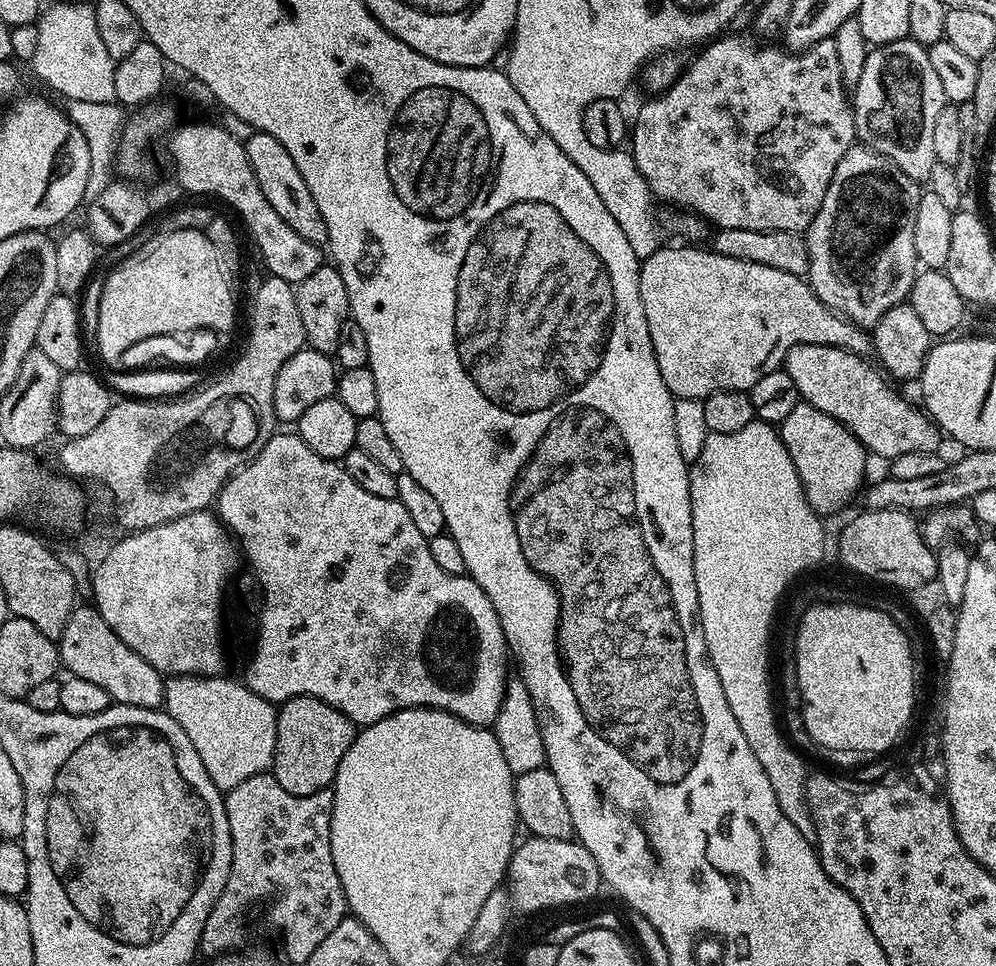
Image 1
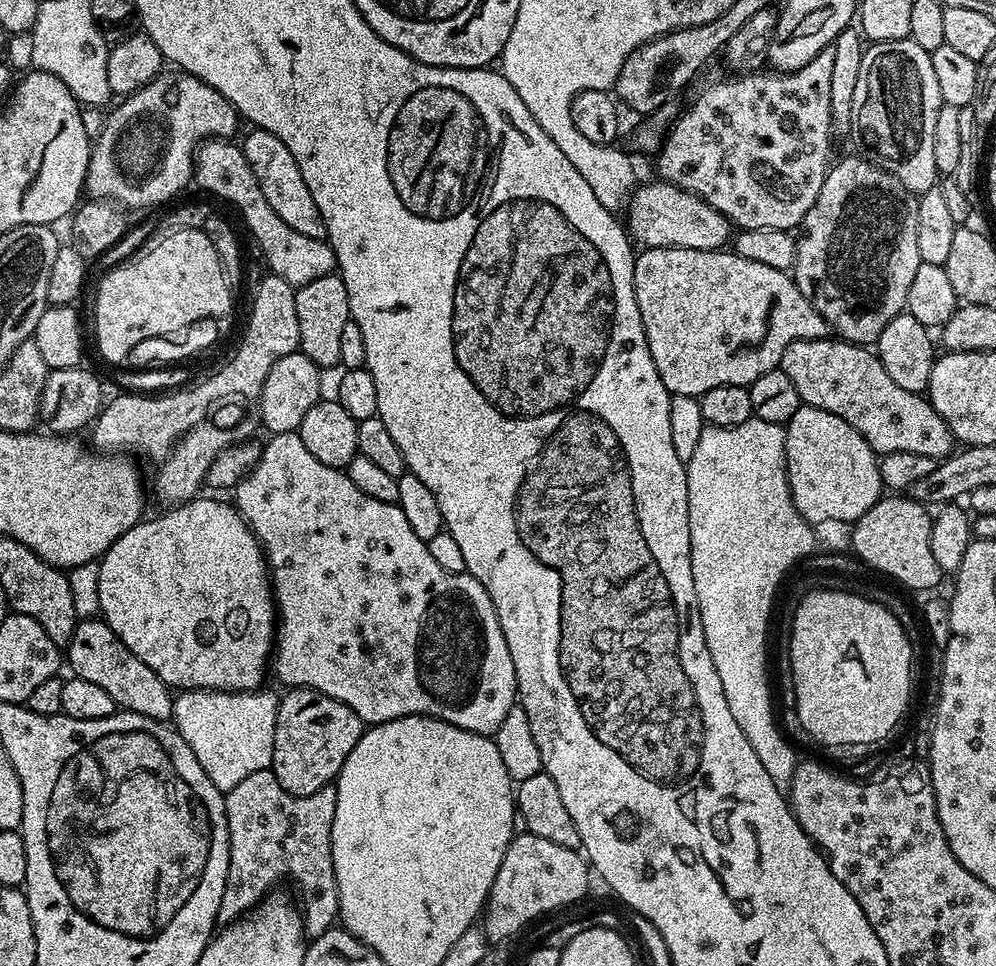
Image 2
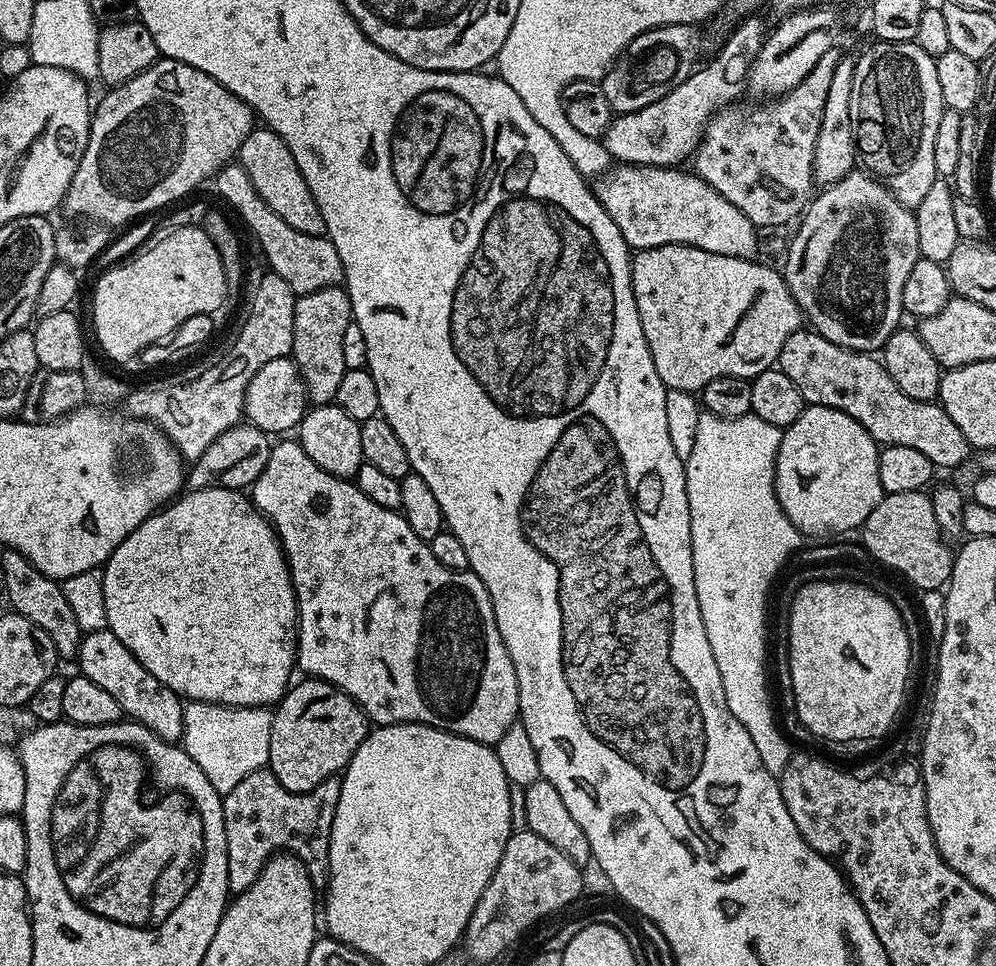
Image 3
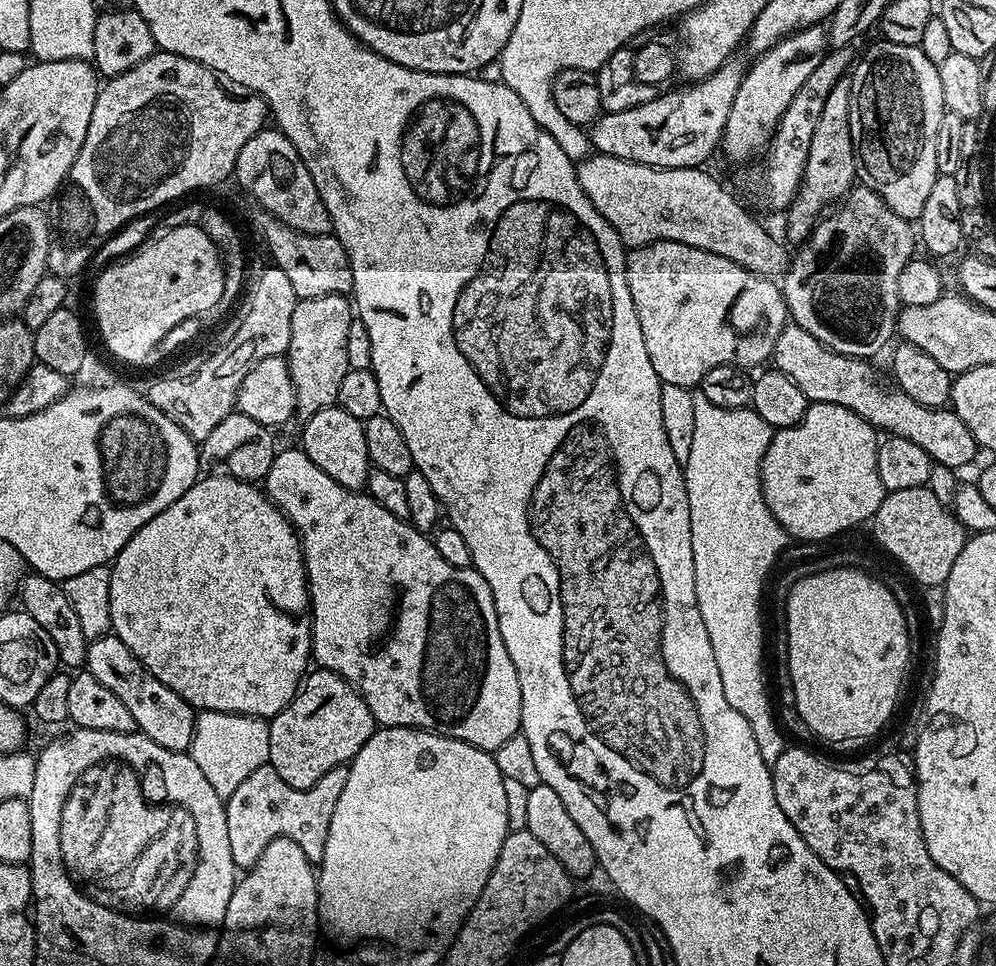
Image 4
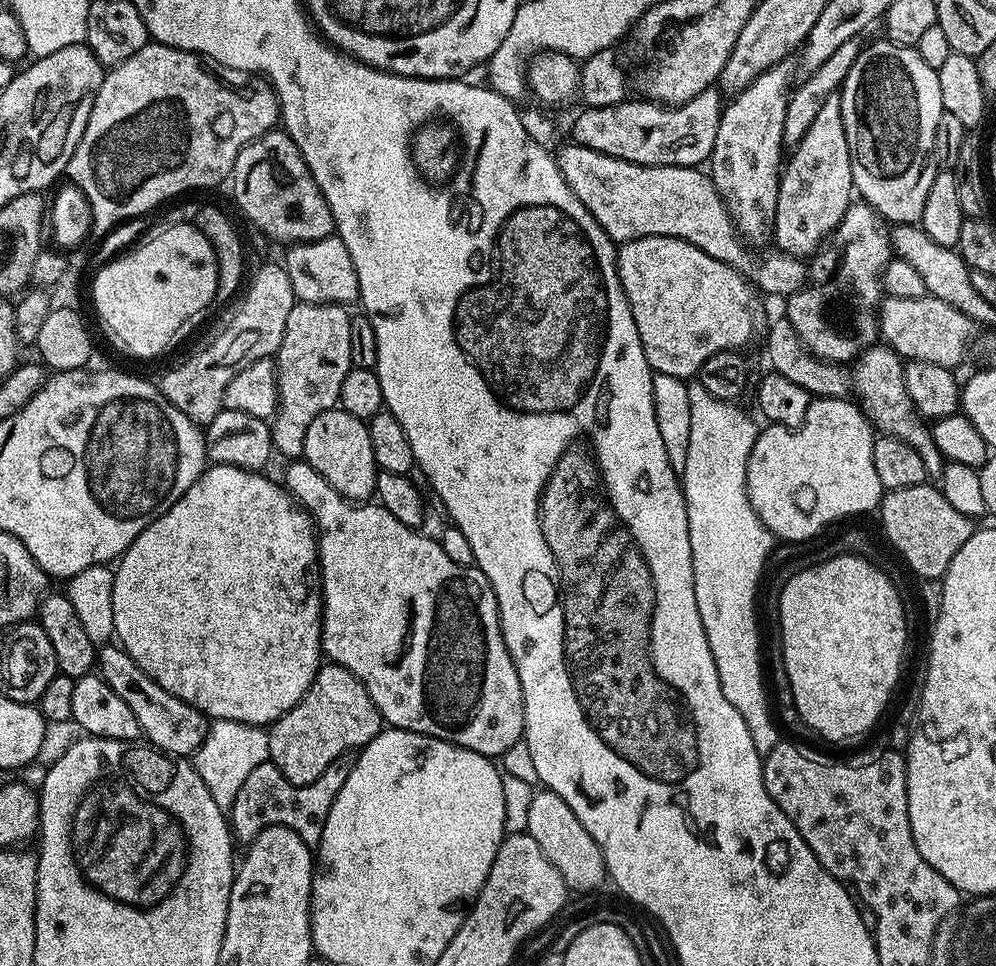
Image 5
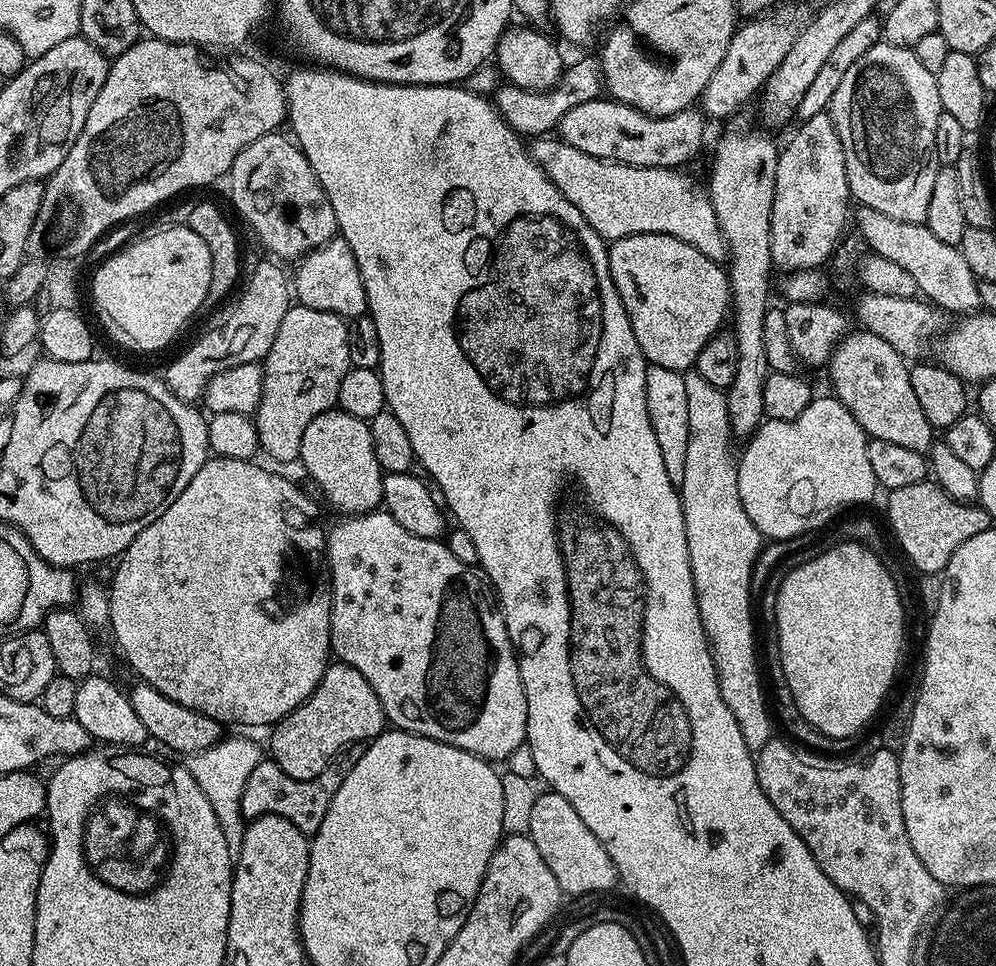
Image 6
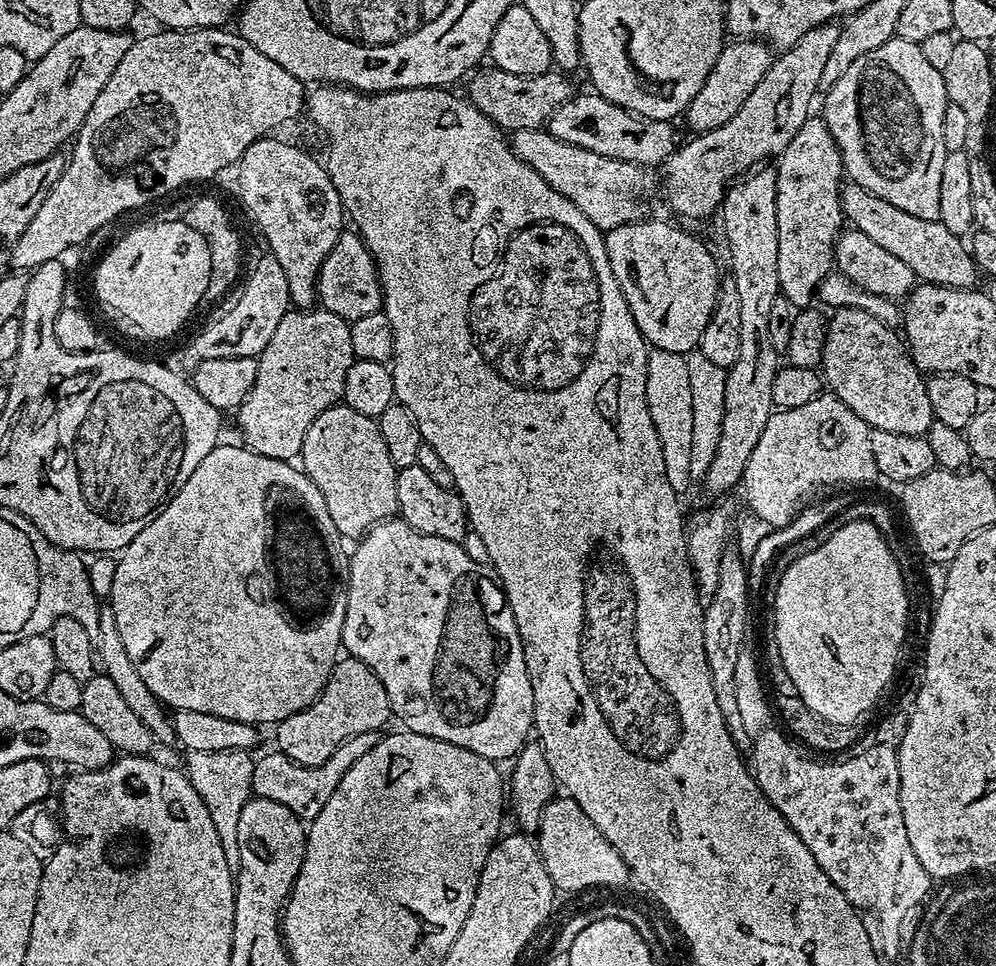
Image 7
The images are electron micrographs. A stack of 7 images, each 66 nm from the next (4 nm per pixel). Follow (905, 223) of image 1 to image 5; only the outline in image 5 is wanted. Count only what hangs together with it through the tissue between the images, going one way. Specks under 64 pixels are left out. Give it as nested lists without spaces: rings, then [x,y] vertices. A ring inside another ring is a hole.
[[[853,202],[846,210],[842,222],[838,222],[835,230],[824,237],[824,243],[811,257],[807,265],[806,283],[786,300],[786,318],[794,326],[800,343],[811,355],[813,352],[818,359],[824,360],[823,362],[844,366],[855,361],[861,353],[877,343],[880,336],[878,309],[882,299],[884,270],[893,258],[892,237],[884,217],[869,204]]]

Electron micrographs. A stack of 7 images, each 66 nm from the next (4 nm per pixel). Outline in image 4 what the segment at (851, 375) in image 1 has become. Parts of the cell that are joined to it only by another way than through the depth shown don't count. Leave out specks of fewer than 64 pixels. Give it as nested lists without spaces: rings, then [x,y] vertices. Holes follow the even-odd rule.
[[[791,322],[786,325],[782,334],[778,334],[778,342],[774,342],[770,360],[779,372],[786,374],[786,378],[790,378],[790,382],[794,382],[794,386],[798,386],[798,390],[802,390],[802,394],[806,394],[809,402],[846,406],[881,433],[910,438],[910,442],[922,446],[922,450],[926,450],[926,454],[930,454],[933,464],[961,470],[975,458],[976,452],[978,453],[974,434],[970,434],[970,430],[966,430],[966,422],[962,422],[962,418],[958,418],[958,414],[953,412],[951,407],[931,408],[914,402],[914,398],[907,396],[901,388],[897,388],[891,383],[883,384],[876,377],[875,370],[868,365],[871,363],[867,359],[838,354],[834,350],[822,346],[822,342],[818,342],[818,338],[814,338],[814,334],[802,330],[802,326]]]

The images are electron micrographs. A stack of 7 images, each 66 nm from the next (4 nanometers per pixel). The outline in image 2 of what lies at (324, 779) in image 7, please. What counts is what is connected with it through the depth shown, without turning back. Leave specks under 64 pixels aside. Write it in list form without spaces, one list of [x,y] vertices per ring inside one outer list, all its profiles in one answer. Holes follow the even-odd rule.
[[[258,770],[258,774],[250,774],[243,782],[238,782],[227,792],[224,797],[224,813],[228,823],[228,841],[230,842],[230,862],[228,863],[228,873],[226,874],[226,890],[222,894],[222,906],[218,906],[216,915],[217,925],[225,926],[232,923],[233,920],[240,919],[245,912],[251,912],[265,896],[273,891],[275,884],[280,884],[283,880],[289,880],[290,883],[296,884],[300,891],[298,895],[298,907],[304,918],[304,930],[309,937],[315,938],[321,936],[327,928],[333,927],[337,923],[340,915],[340,903],[338,902],[338,882],[334,874],[334,858],[332,857],[332,823],[334,822],[334,810],[336,809],[336,789],[329,786],[318,790],[309,796],[295,796],[286,790],[278,782],[278,778],[271,770]]]

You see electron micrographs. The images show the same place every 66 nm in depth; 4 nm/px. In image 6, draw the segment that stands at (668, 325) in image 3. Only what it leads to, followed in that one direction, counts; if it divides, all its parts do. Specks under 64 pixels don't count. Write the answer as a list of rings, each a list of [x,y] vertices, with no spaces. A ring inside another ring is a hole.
[[[651,232],[650,234],[634,234],[627,236],[621,240],[613,240],[608,244],[608,269],[612,275],[614,286],[618,290],[618,294],[624,303],[624,309],[628,312],[628,317],[632,323],[634,330],[634,338],[638,338],[638,346],[642,350],[644,359],[649,364],[657,364],[658,366],[666,366],[666,370],[674,370],[675,372],[687,372],[693,367],[698,358],[698,354],[704,349],[713,336],[721,331],[720,328],[724,324],[724,319],[729,319],[730,309],[732,307],[732,286],[728,282],[728,273],[717,261],[706,258],[706,254],[702,254],[694,246],[690,246],[686,242],[682,242],[678,238],[674,238],[665,232]]]

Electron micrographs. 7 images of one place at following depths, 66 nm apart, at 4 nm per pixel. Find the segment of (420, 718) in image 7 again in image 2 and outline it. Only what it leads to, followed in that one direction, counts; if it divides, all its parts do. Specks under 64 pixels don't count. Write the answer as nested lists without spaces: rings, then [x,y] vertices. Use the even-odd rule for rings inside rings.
[[[299,431],[277,432],[271,439],[268,445],[263,445],[259,459],[247,475],[235,485],[234,507],[252,529],[258,530],[261,545],[268,546],[272,540],[272,528],[280,528],[280,577],[274,580],[274,599],[278,605],[274,676],[276,672],[277,678],[288,688],[313,688],[322,694],[330,694],[330,698],[338,698],[338,702],[348,704],[350,710],[354,710],[354,714],[358,714],[358,718],[368,726],[403,716],[433,716],[467,732],[483,736],[495,734],[498,726],[502,726],[502,721],[506,719],[506,714],[517,707],[518,693],[514,662],[490,602],[490,594],[482,582],[467,572],[450,574],[450,570],[442,570],[442,566],[438,566],[438,562],[434,562],[430,555],[427,543],[411,530],[397,503],[378,502],[378,498],[362,494],[362,490],[350,482],[347,471],[326,466],[326,462],[318,462],[318,458],[306,450],[306,442],[302,442]]]

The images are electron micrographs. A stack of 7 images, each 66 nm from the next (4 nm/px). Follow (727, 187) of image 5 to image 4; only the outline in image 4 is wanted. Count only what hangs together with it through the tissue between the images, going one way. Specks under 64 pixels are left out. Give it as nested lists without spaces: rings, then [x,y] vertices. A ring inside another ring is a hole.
[[[809,26],[779,40],[770,50],[759,53],[753,59],[756,61],[747,65],[738,94],[734,94],[734,106],[730,106],[730,118],[726,118],[724,127],[722,152],[732,160],[748,160],[759,148],[760,151],[767,149],[786,106],[790,106],[794,94],[802,90],[802,82],[814,74],[814,66],[818,66],[825,51],[825,29]]]

